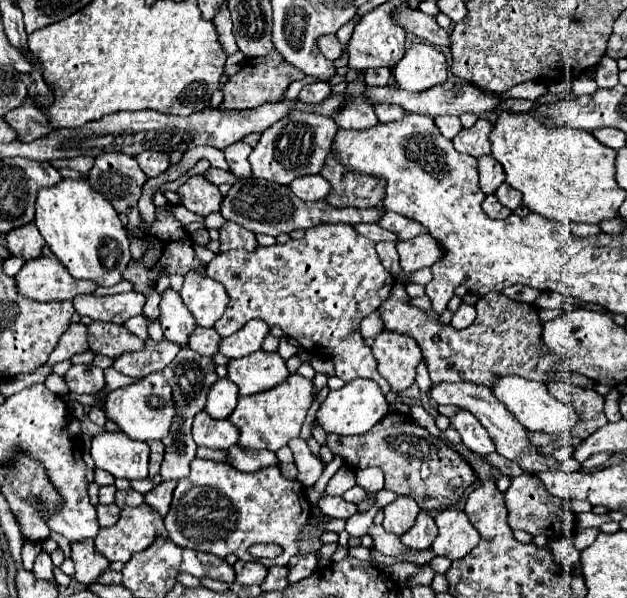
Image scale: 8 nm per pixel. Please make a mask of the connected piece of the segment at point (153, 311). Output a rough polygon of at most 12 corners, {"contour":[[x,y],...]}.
{"contour":[[156,288],[146,292],[144,316],[159,319],[160,295]]}

